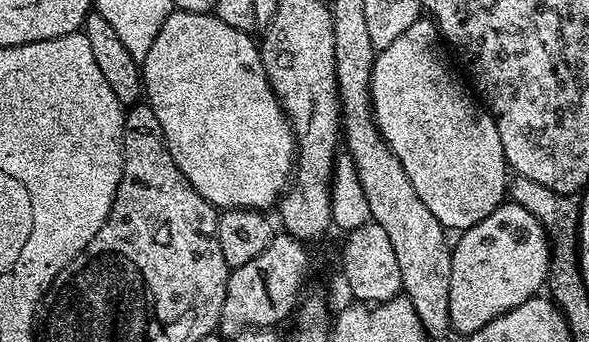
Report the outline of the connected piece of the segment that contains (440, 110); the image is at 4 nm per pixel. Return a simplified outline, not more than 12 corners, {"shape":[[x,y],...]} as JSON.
{"shape":[[439,28],[375,54],[371,113],[444,230],[508,196],[497,123]]}

